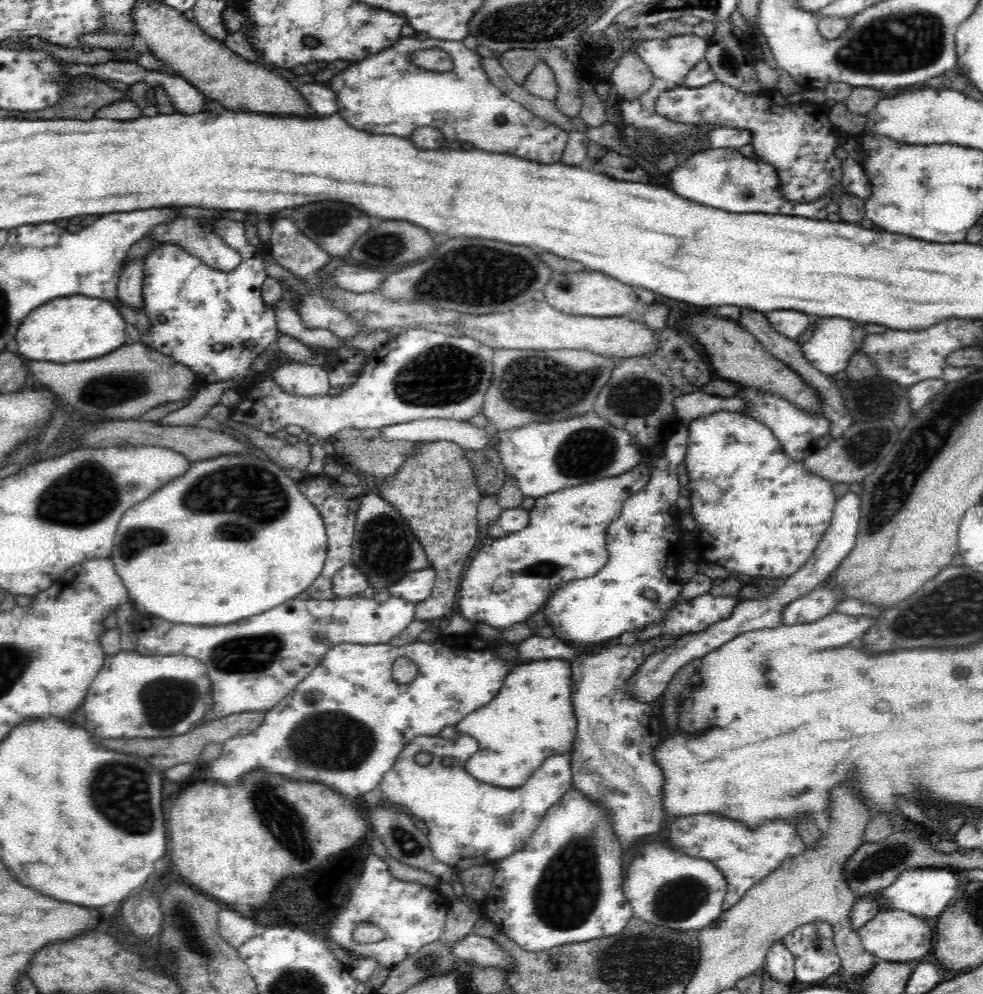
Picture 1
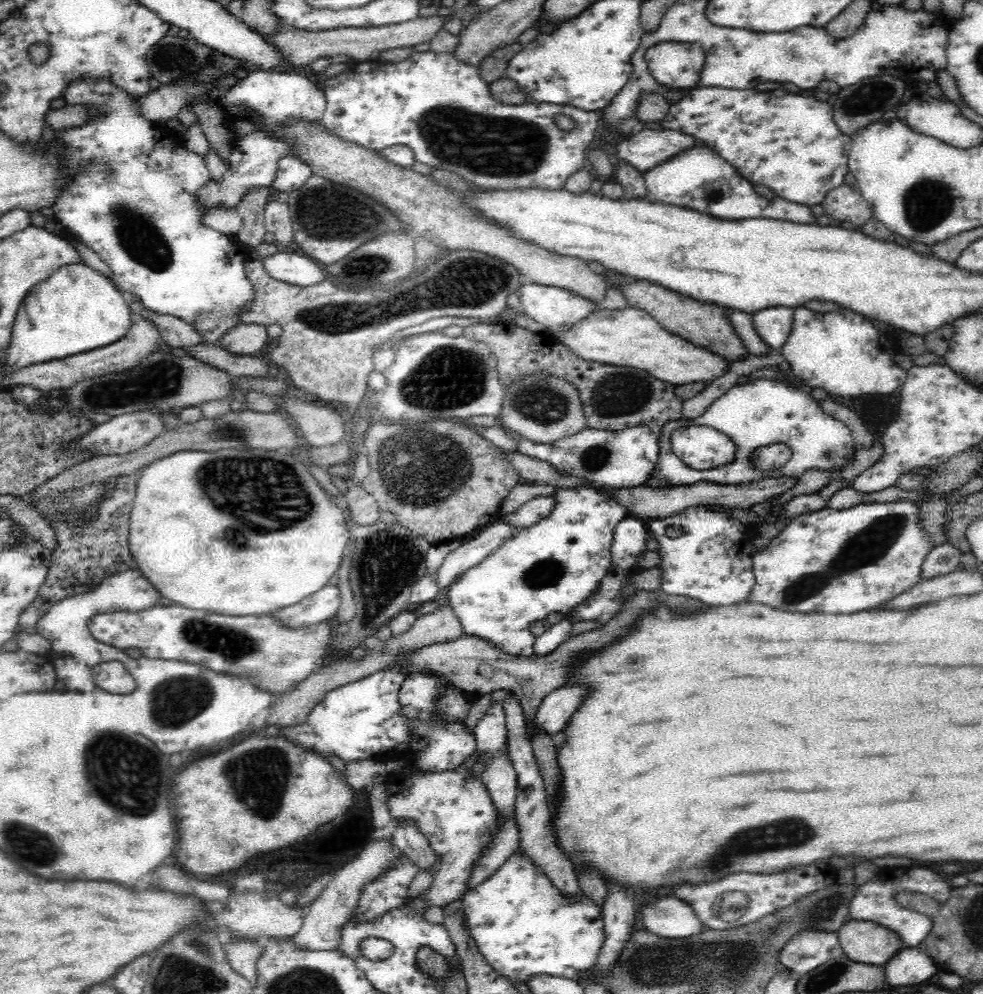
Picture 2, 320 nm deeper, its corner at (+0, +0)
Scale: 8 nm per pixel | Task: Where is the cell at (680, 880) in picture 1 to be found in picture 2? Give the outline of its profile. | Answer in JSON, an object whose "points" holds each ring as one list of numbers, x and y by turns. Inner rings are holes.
{"points":[[674,896,652,898,642,910,646,930,667,940,680,940,698,934,704,927,690,905]]}

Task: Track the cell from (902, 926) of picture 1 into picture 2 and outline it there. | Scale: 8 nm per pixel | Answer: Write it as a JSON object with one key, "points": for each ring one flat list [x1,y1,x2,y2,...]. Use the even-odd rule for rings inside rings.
{"points":[[852,920,836,934,842,954,857,963,882,967,902,948,891,929,874,922]]}

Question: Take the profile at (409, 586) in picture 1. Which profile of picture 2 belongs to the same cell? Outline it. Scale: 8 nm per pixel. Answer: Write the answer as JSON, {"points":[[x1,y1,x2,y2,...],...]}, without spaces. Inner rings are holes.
{"points":[[501,520,484,526,479,535,466,541,451,553,437,572,437,583,440,588,450,586,466,569,480,564,487,556,490,556,503,542,511,539,515,533,515,527,502,523]]}

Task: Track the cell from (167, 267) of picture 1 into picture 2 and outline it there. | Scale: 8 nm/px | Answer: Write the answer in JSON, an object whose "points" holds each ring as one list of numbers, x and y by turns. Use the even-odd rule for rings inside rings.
{"points":[[92,78,89,80,76,79,60,96,66,105,84,105,88,107,88,111,92,113,90,120,76,126,76,128,66,128,55,132,55,139,60,140,60,144,64,144,64,148,68,148,68,168,84,168,84,172,80,172,80,180,76,180,76,184,72,184,72,188,64,190,64,196,60,196,60,200,56,200,56,204,52,204,52,220,58,222,58,226,54,226,66,236,70,236,73,240,84,244,98,254,102,262,105,262,112,271,113,280,121,292,130,292,135,294,139,301,142,302,144,309,152,311,158,315,170,315,188,324,191,324,205,339,207,344,216,344,224,334,236,326,238,316,242,314,247,303,255,298,255,290,252,288,251,281,247,279,244,272,244,263,246,260,246,250,240,243,230,243,228,235,218,232,209,226,206,226,202,219,207,213,200,202,197,202,197,192,211,182,211,174,205,165,204,159,195,152,184,148,184,144,180,139,176,139,166,132,162,125,154,120,148,120,141,112,139,112,139,104,137,97,129,95,121,90,120,87,113,86,104,78]]}

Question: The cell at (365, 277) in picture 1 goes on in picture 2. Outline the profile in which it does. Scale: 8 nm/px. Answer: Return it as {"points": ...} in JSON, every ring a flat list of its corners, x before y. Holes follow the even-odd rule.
{"points":[[276,252,261,260,264,270,273,280,296,287,312,286,328,278,315,261,299,252]]}

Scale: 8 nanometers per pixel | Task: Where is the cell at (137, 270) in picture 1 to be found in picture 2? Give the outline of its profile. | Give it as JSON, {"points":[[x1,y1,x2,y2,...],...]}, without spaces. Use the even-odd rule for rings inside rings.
{"points":[[146,309,141,312,141,316,146,320,151,320,156,328,162,332,163,342,177,352,205,343,205,339,191,324,179,318,170,315,158,315]]}

